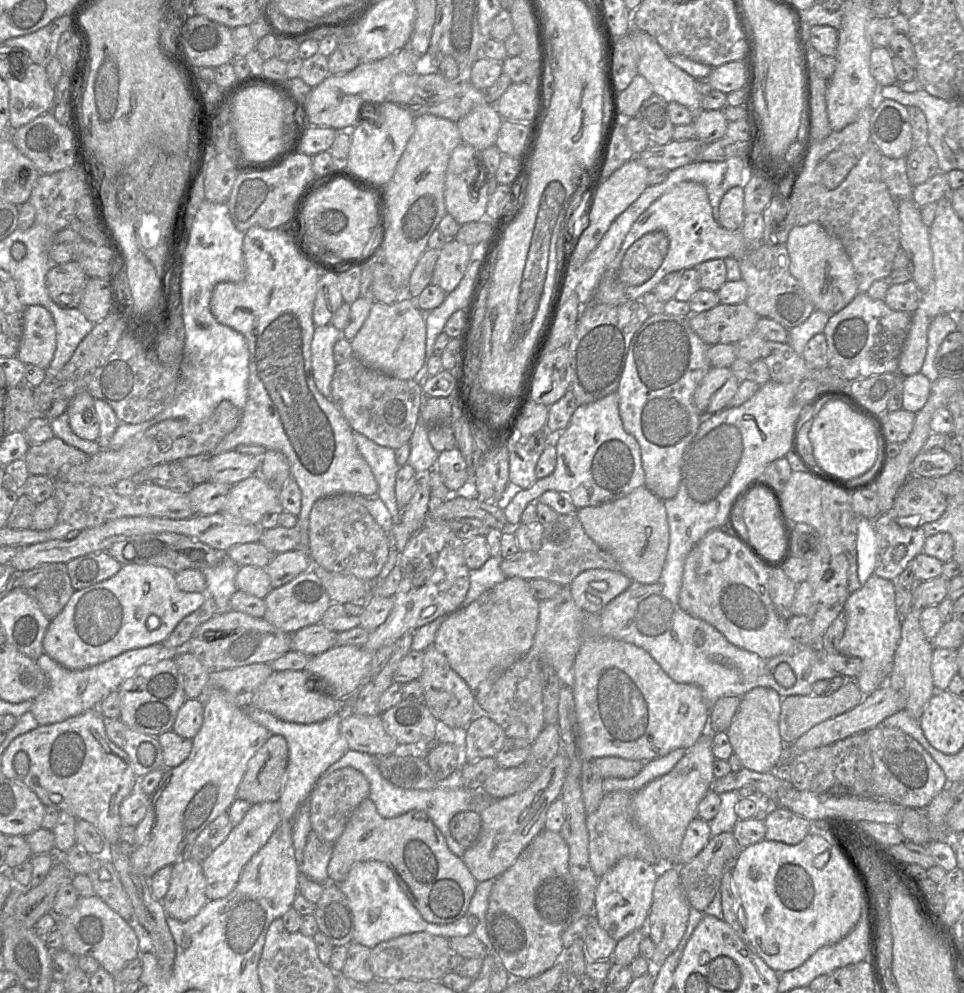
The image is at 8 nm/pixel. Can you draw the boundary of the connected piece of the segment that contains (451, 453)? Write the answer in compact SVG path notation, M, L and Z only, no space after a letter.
M456 447L440 452L435 469L439 472L444 485L449 491L456 491L468 481L465 459Z

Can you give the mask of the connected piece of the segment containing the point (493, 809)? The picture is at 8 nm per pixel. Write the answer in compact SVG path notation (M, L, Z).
M558 753L529 787L508 797L495 799L480 813L480 835L472 846L465 849L461 858L477 883L503 874L532 839L545 829L547 811L556 799L560 799L568 768L567 757Z

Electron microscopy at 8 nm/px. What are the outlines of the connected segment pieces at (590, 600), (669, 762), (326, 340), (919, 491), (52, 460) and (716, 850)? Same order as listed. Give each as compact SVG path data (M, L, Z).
M607 569L581 572L569 584L575 604L589 613L598 613L617 595L625 591L632 580L624 573Z
M677 748L664 756L644 762L641 771L632 778L604 778L603 791L605 794L614 791L636 792L651 781L670 772L685 752L685 749Z
M331 323L315 327L311 342L312 377L318 391L327 399L331 399L331 381L336 362L333 347L342 337L342 331Z
M911 476L887 513L899 526L916 529L937 521L946 509L946 497L935 488L933 478Z
M53 437L38 445L29 445L24 457L29 475L55 477L62 467L78 465L89 455Z
M732 831L723 832L711 836L706 846L695 858L678 867L682 888L692 908L700 912L705 911L720 890L723 874L727 870L732 870L742 849Z

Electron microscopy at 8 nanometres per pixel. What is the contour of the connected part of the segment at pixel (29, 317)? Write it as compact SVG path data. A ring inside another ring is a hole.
M39 305L25 308L23 332L16 357L24 364L46 369L56 349L56 327L51 313Z

